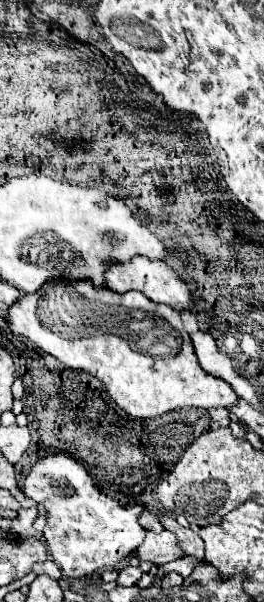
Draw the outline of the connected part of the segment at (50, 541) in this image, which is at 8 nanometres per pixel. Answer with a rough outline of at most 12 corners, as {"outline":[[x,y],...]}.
{"outline":[[42,456],[22,492],[68,578],[116,568],[142,506],[100,492],[78,460]]}

